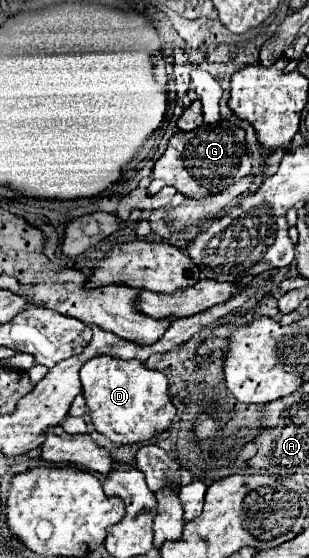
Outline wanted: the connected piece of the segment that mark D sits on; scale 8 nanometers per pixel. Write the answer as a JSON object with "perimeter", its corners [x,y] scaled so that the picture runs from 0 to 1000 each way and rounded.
{"perimeter":[[[311,636],[259,661],[259,679],[311,772],[369,794],[479,790],[505,776],[544,769],[570,744],[537,672],[524,665],[479,661],[440,643],[401,647],[356,636]]]}

